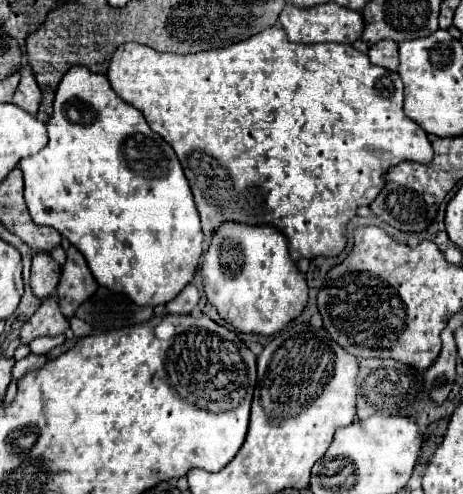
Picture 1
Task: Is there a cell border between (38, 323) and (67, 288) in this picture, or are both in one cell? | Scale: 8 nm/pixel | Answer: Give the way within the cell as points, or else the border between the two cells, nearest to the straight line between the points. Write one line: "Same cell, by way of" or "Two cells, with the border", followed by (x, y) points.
Two cells, with the border (55, 295), (57, 297), (61, 312), (67, 318), (69, 318)

